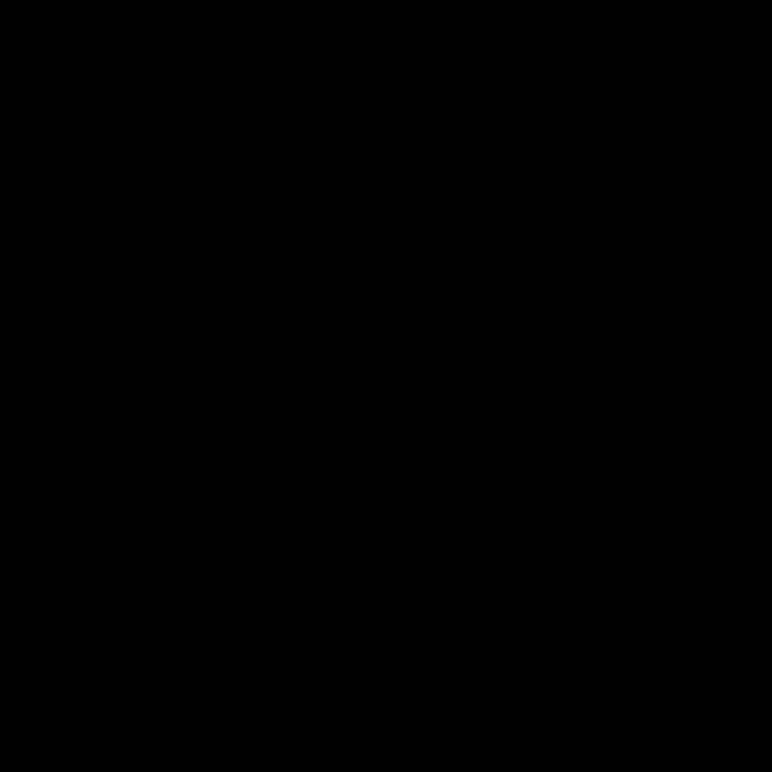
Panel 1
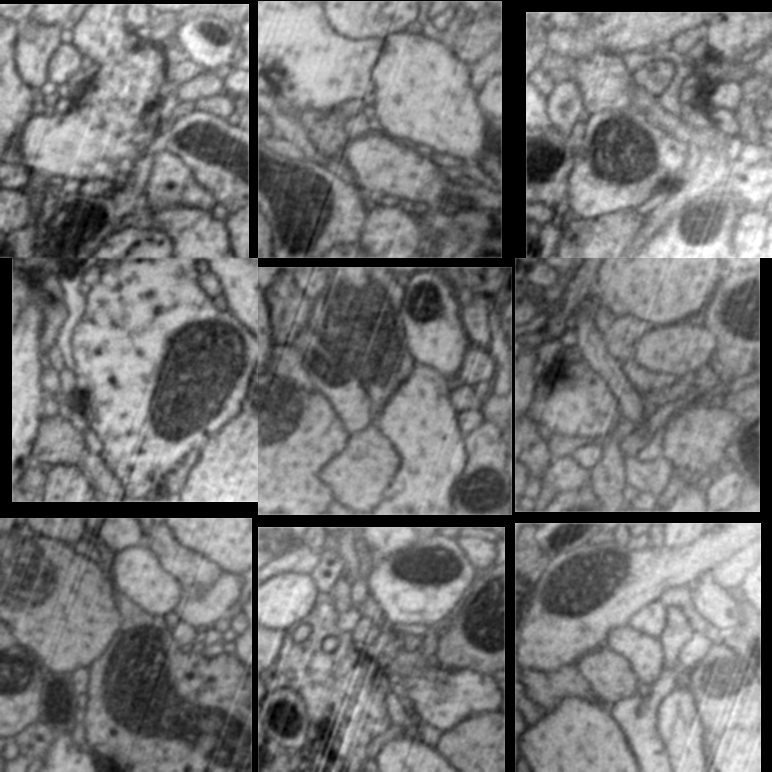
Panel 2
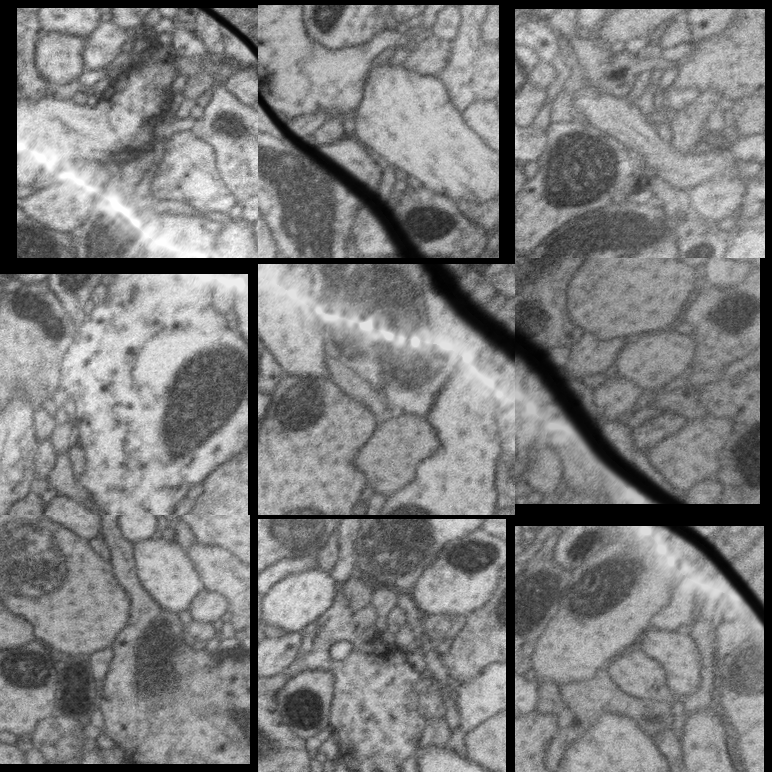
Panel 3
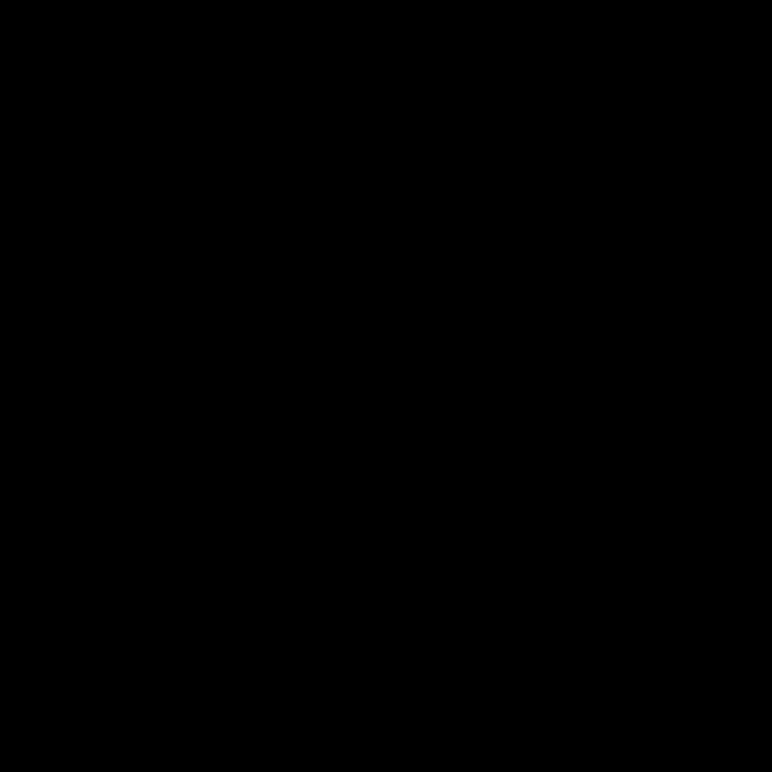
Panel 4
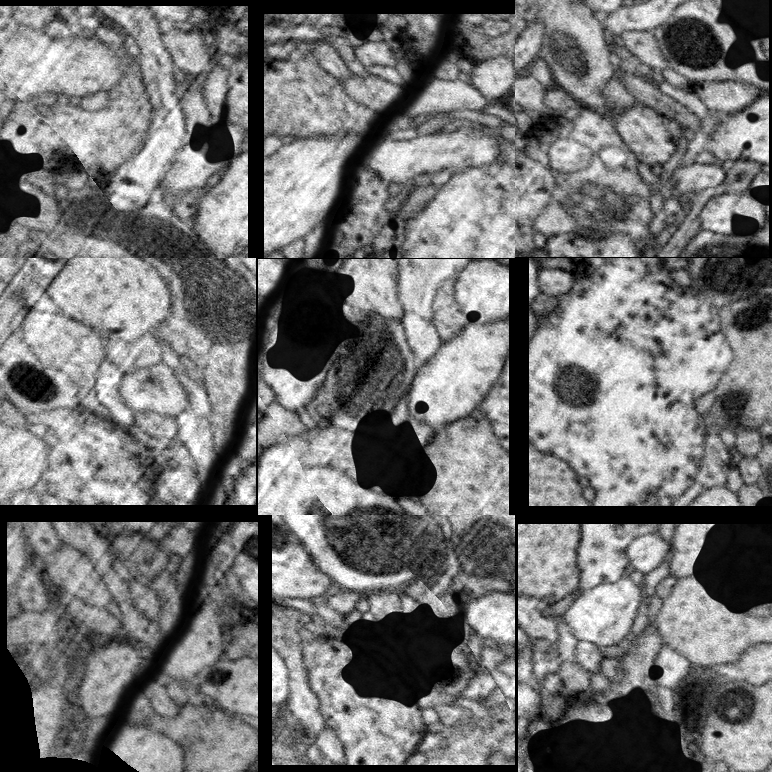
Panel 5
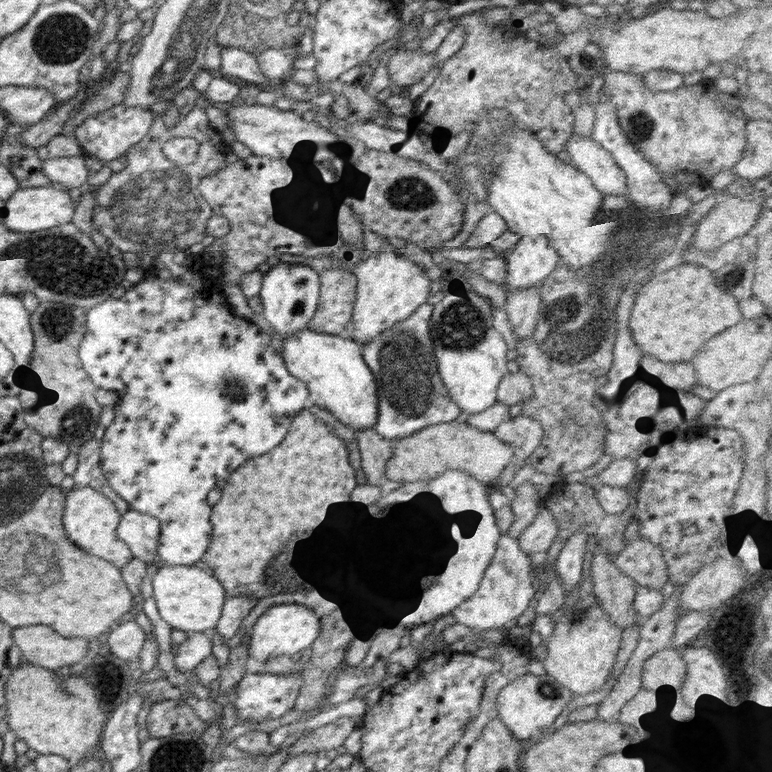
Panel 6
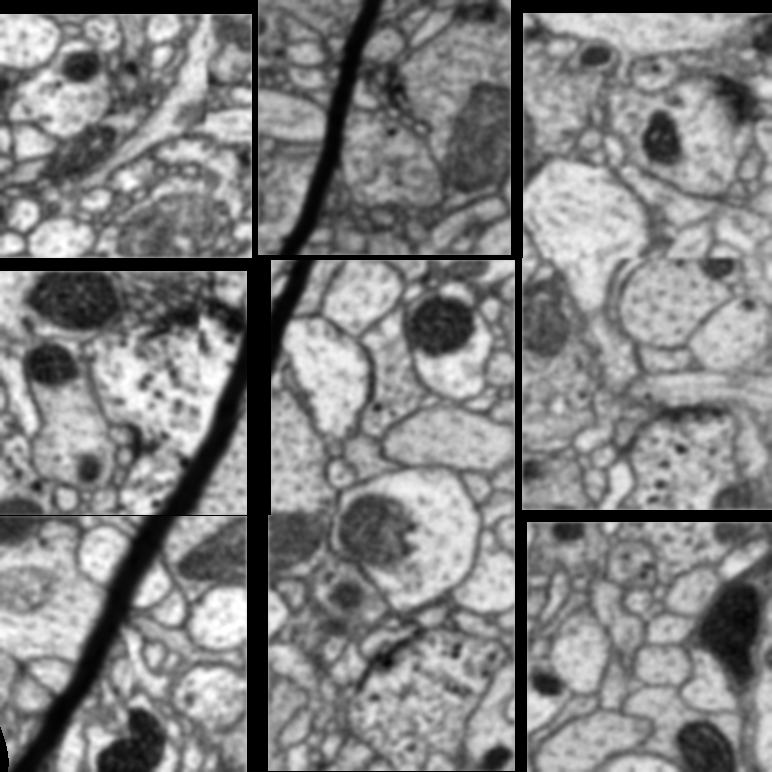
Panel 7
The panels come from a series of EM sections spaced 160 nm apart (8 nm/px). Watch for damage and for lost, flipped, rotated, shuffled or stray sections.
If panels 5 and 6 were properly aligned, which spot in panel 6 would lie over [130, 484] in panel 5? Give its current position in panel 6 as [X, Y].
[660, 496]

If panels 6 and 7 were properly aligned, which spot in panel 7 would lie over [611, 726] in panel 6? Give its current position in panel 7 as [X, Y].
[603, 718]

